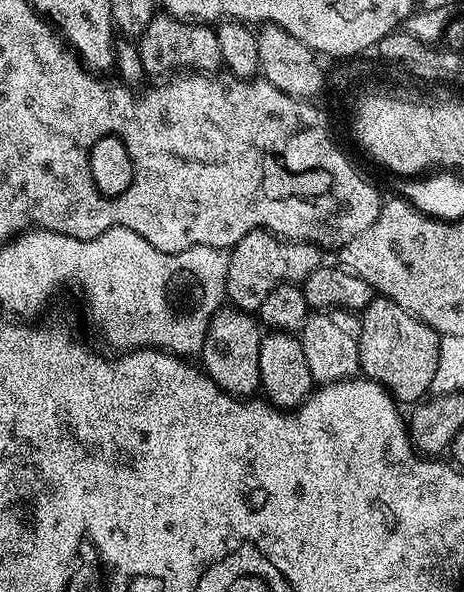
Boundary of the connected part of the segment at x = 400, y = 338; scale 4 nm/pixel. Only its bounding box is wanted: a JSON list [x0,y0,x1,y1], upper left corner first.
[360,296,440,403]

